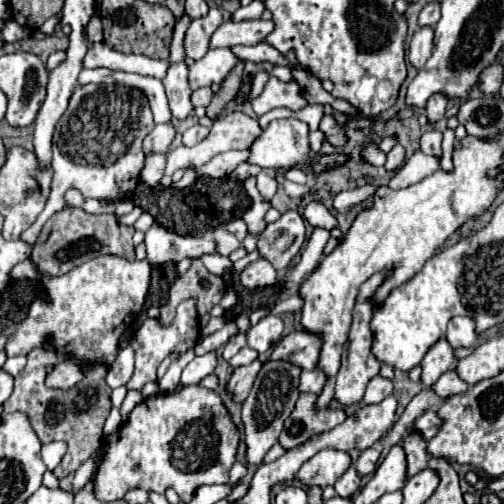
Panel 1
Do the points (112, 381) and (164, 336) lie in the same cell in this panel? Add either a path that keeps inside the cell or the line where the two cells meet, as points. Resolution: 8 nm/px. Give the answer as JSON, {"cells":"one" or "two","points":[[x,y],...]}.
{"cells":"two","points":[[126,386],[127,383],[131,380],[131,377],[133,376],[135,356],[135,350],[133,349],[133,347],[131,347],[131,344],[128,343]]}

